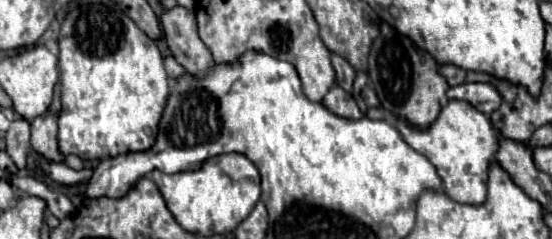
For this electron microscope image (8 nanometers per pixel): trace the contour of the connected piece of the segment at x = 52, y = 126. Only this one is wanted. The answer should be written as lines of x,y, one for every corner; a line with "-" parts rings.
57,83
49,111
45,111
45,115
39,115
37,119
31,121
31,147
43,157
61,163
65,157
59,153
59,145
57,145
59,111
61,111
61,101
59,101
59,83

